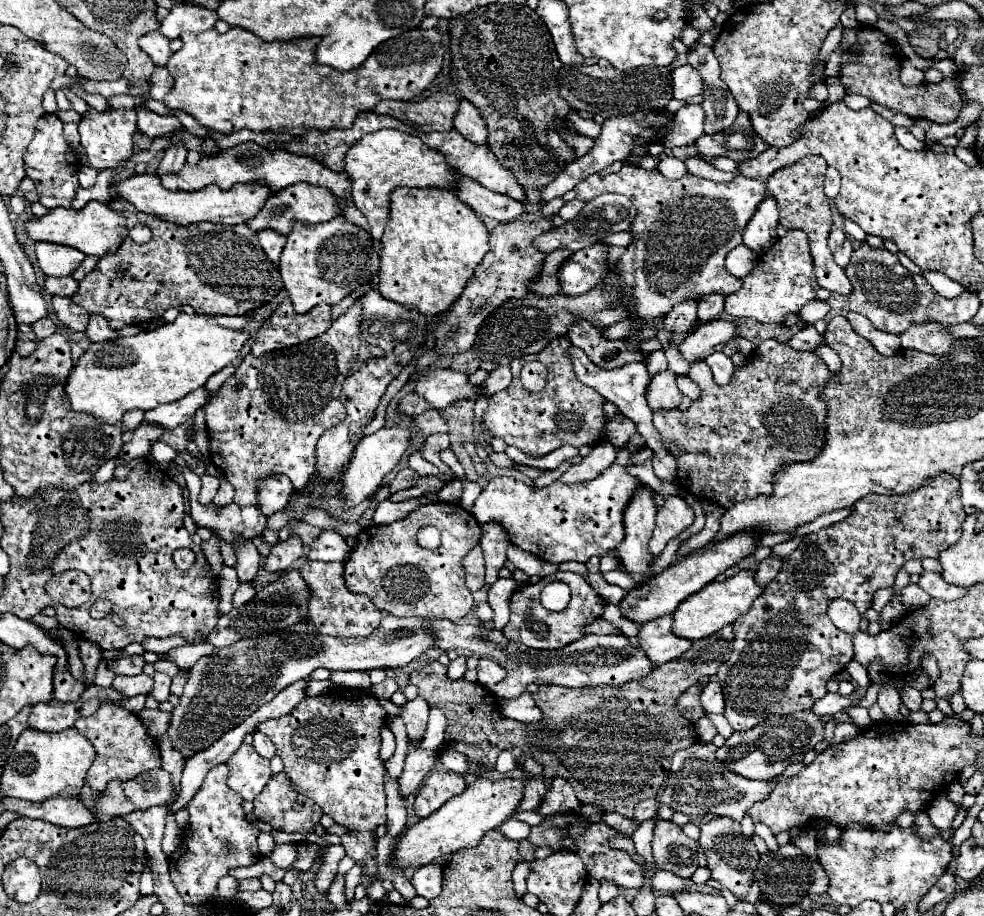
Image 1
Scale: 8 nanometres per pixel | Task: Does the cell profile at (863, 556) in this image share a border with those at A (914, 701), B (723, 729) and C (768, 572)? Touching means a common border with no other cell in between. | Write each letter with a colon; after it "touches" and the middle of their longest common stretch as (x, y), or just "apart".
A: apart
B: touches (728, 723)
C: touches (775, 575)

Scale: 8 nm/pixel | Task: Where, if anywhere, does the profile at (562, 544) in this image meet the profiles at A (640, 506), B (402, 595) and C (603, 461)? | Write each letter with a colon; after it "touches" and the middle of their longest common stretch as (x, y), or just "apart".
A: touches (623, 513)
B: touches (474, 517)
C: touches (592, 478)

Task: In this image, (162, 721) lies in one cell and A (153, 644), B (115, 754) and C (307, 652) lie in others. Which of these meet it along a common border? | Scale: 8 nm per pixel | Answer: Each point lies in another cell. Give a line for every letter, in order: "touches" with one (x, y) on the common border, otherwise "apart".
A: apart
B: touches (144, 728)
C: touches (169, 722)

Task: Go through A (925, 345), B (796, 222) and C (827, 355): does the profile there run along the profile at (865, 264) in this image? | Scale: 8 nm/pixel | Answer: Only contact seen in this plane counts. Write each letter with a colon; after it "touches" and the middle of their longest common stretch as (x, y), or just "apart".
A: touches (920, 324)
B: touches (849, 280)
C: apart

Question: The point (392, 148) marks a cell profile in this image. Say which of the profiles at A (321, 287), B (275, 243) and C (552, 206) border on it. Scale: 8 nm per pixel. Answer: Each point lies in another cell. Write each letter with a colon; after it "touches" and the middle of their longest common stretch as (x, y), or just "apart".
A: touches (371, 237)
B: apart
C: apart

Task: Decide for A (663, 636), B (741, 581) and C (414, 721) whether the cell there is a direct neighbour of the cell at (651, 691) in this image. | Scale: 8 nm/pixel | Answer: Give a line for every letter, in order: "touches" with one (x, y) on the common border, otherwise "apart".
A: touches (677, 657)
B: touches (713, 633)
C: touches (425, 701)

